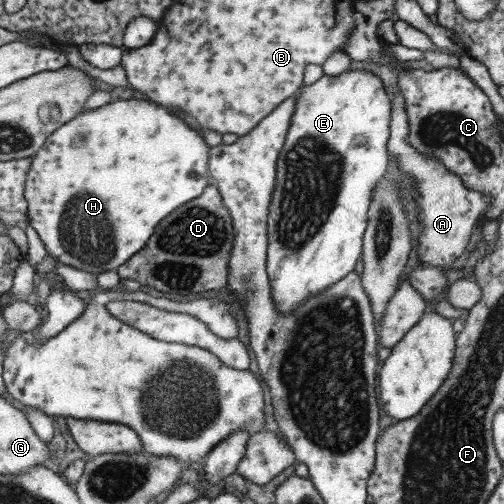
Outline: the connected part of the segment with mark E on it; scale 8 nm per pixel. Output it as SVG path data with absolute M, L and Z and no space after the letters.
M349 70L337 76L322 75L315 83L304 85L296 93L296 112L292 118L292 126L289 129L284 149L279 155L277 166L277 185L273 193L273 201L269 207L269 249L268 249L268 271L272 277L273 296L277 304L277 310L281 314L293 314L301 304L309 302L313 295L319 295L321 291L327 290L333 283L339 282L345 275L351 273L361 251L361 236L363 228L368 226L368 209L371 207L373 189L375 183L381 181L385 176L387 168L386 141L388 140L390 123L390 104L387 94L381 85L379 78L369 71Z

